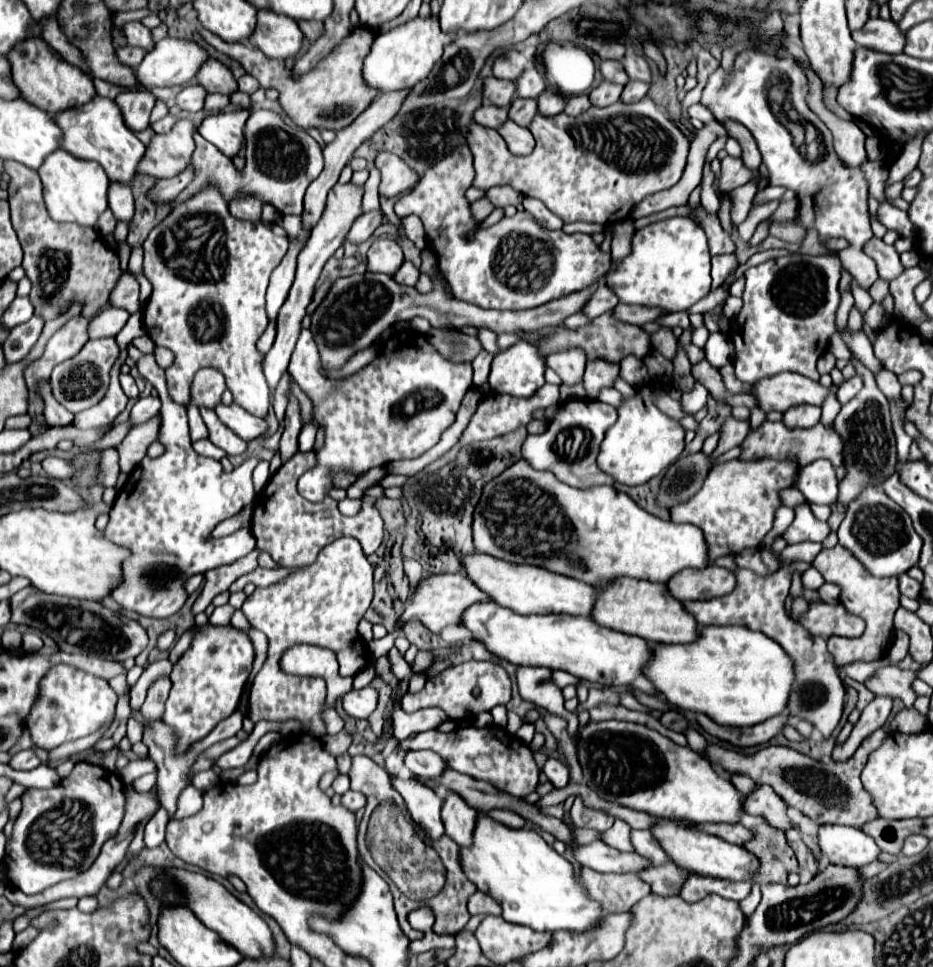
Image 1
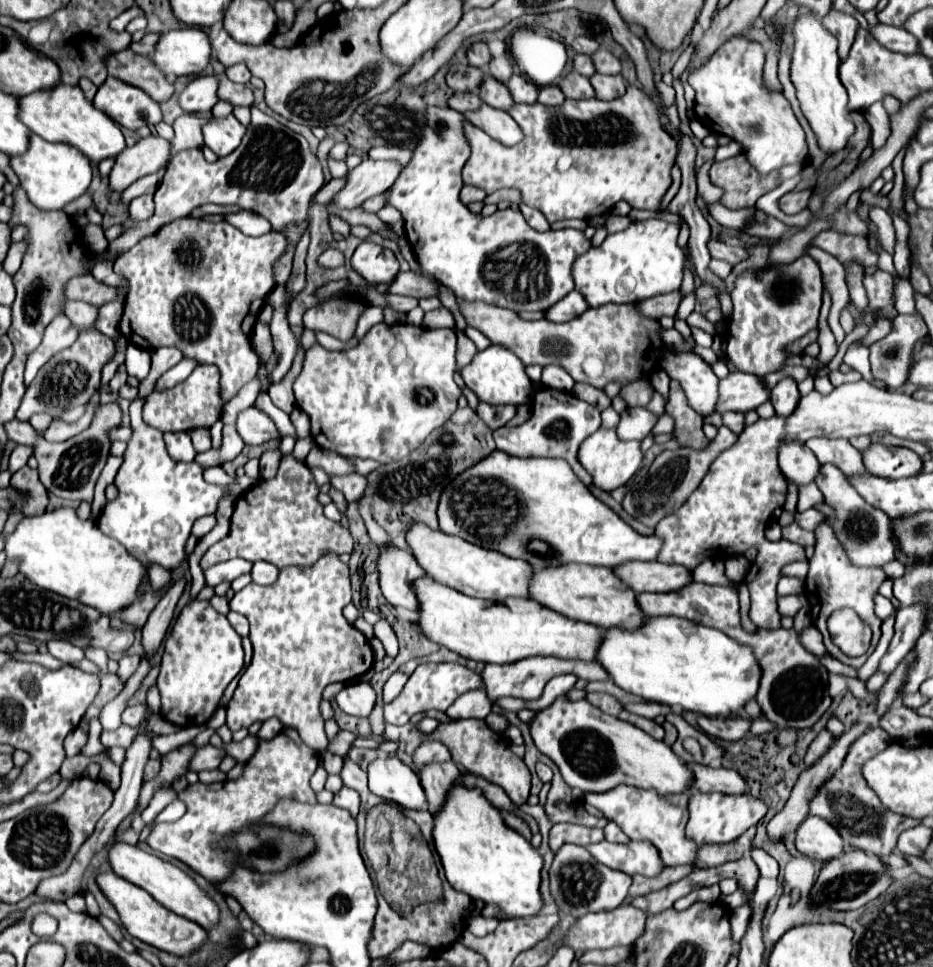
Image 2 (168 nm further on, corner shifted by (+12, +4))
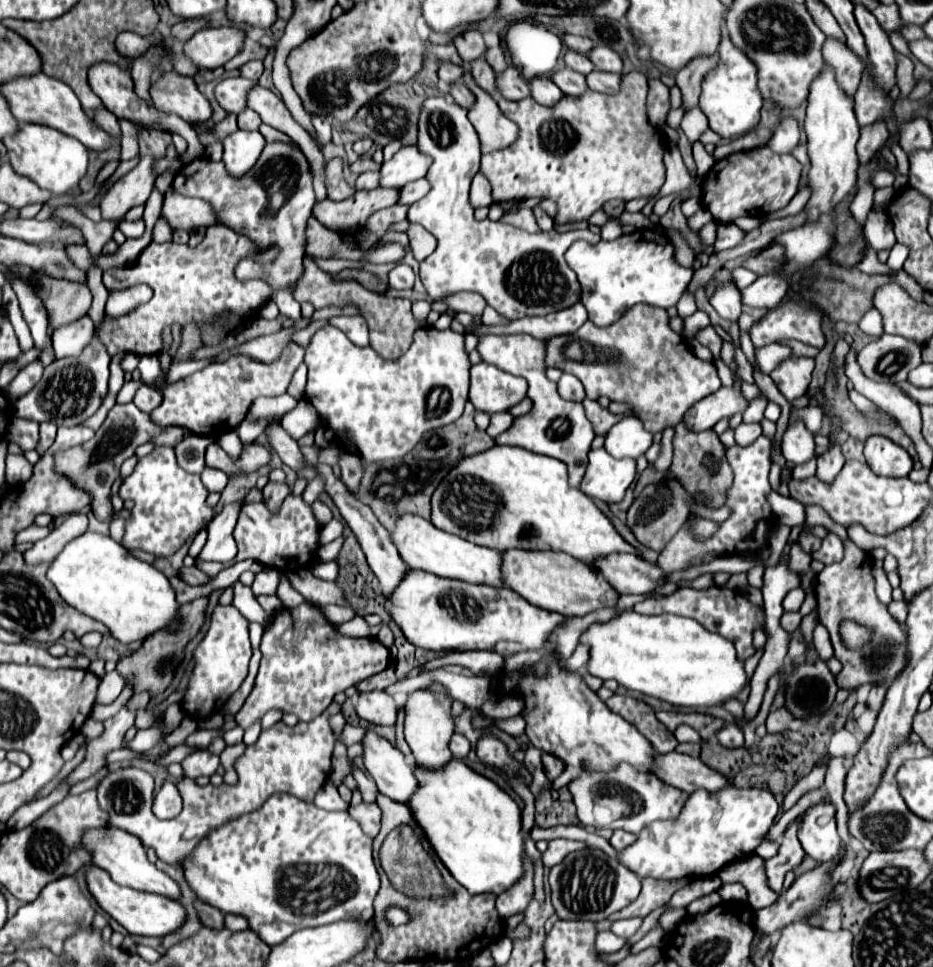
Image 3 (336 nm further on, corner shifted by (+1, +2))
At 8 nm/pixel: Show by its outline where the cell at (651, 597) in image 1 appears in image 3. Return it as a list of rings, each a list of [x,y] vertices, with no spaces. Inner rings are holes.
[[[509,549],[501,553],[501,557],[503,557],[501,575],[511,591],[519,593],[525,601],[541,609],[561,613],[563,617],[581,617],[599,607],[613,607],[619,599],[615,589],[611,589],[611,585],[595,567],[585,565],[583,561],[567,553]]]

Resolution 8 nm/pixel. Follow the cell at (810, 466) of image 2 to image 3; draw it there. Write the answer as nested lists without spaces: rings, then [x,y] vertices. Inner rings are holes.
[[[793,421],[781,441],[783,457],[787,461],[793,461],[795,465],[801,465],[815,457],[815,443],[813,443],[813,433],[803,425],[803,421]]]

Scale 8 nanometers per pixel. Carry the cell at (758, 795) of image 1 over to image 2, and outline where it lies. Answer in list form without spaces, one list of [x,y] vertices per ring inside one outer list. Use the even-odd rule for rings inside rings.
[[[690,765],[696,771],[696,791],[702,793],[724,793],[724,795],[746,795],[746,779],[732,769],[712,769],[706,765]]]

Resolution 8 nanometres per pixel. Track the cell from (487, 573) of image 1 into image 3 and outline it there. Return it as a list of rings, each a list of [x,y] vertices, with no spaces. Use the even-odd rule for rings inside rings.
[[[405,513],[397,517],[395,529],[391,531],[391,541],[399,551],[399,557],[411,567],[411,569],[421,569],[439,577],[455,577],[459,581],[471,581],[471,583],[481,583],[481,585],[495,585],[495,587],[505,587],[499,565],[501,565],[501,553],[495,549],[479,547],[475,543],[469,543],[461,537],[455,537],[447,531],[437,529],[431,525],[431,521]]]

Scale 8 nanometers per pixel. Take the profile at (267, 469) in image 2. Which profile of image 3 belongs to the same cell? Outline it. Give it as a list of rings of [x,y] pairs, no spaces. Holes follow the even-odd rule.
[[[267,483],[263,487],[263,503],[271,513],[277,513],[283,499],[289,495],[289,487],[285,483]]]

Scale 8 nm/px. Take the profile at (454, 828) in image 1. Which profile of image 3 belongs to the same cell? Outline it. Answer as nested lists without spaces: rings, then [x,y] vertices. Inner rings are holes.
[[[419,689],[407,695],[405,701],[405,739],[413,751],[417,765],[429,769],[441,769],[447,761],[451,761],[449,739],[455,733],[455,717],[451,713],[451,697],[445,693],[435,693],[429,689]]]

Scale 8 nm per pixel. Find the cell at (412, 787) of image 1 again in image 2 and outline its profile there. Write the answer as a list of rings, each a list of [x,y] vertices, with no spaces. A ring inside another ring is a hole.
[[[378,757],[368,767],[370,789],[374,795],[394,801],[406,809],[424,809],[426,793],[414,769],[396,757]]]

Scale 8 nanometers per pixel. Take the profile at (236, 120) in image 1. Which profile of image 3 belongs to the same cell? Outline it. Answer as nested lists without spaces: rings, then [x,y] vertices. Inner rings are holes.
[[[235,131],[223,139],[223,163],[231,177],[239,179],[255,167],[265,139],[259,131]]]

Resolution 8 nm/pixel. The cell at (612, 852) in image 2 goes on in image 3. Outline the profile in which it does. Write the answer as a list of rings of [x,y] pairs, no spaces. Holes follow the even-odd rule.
[[[725,787],[715,793],[697,789],[689,795],[677,819],[651,823],[631,847],[619,851],[621,863],[639,877],[667,881],[707,877],[727,863],[753,855],[773,825],[777,811],[775,797],[765,789]]]

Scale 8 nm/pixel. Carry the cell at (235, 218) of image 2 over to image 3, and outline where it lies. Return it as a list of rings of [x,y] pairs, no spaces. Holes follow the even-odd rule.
[[[169,187],[165,193],[163,215],[173,229],[185,229],[185,231],[191,231],[199,225],[218,223],[217,217],[213,217],[211,207],[205,201],[189,199],[177,193],[173,187]]]

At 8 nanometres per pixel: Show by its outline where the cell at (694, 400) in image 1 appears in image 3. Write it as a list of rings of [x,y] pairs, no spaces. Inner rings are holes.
[[[623,417],[605,437],[605,451],[617,459],[639,459],[651,447],[653,435],[643,429],[637,417]]]

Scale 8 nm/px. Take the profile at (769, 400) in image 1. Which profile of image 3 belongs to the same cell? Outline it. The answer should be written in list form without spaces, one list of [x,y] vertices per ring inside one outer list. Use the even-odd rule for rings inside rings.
[[[723,387],[717,393],[711,393],[709,397],[691,405],[691,409],[687,409],[687,413],[683,415],[683,423],[689,431],[699,433],[711,429],[721,417],[733,417],[735,413],[743,413],[747,405],[749,403],[741,391],[735,391],[733,387]]]

